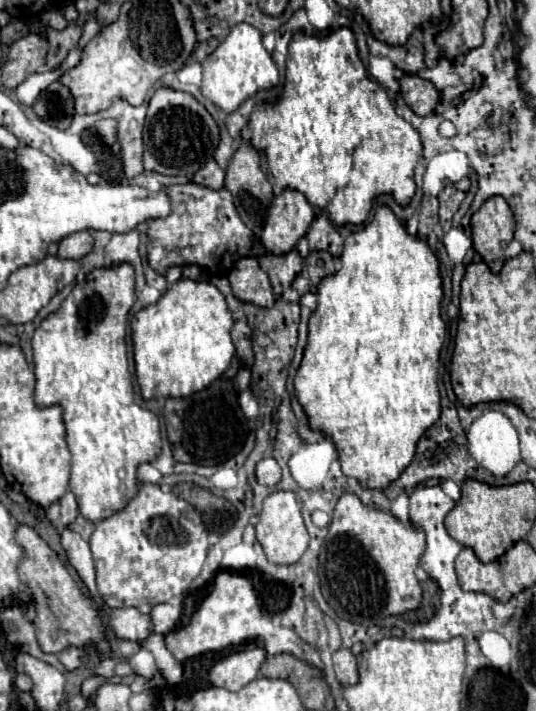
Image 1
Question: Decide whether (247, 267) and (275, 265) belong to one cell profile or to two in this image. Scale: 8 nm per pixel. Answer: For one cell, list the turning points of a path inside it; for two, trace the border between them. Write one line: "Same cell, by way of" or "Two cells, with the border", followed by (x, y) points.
Two cells, with the border (258, 257), (259, 264), (262, 266), (262, 269), (268, 274), (268, 277), (270, 278), (272, 289), (275, 293), (277, 300)

